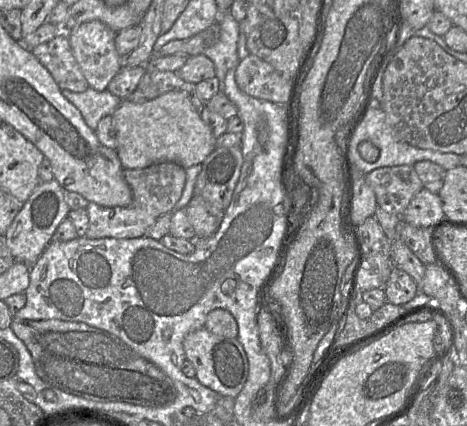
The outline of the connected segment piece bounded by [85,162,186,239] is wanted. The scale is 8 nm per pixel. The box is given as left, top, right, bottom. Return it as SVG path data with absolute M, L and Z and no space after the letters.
M160 162L141 169L124 169L123 176L132 192L132 202L126 207L103 207L89 202L86 211L89 227L85 237L89 239L133 239L145 235L162 214L173 212L185 184L185 169L173 162Z

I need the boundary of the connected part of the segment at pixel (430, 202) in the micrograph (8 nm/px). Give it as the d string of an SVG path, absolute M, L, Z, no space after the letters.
M425 188L412 198L401 219L417 227L435 227L451 220L445 217L440 196Z

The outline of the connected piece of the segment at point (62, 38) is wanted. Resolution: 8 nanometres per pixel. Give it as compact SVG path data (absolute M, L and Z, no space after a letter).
M60 31L53 39L39 44L31 52L48 70L61 90L81 93L89 88L66 33Z

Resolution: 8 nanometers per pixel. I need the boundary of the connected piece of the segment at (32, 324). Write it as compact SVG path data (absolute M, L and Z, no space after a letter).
M14 318L11 329L31 353L36 374L63 392L95 402L167 407L176 397L171 379L117 336L83 322Z

